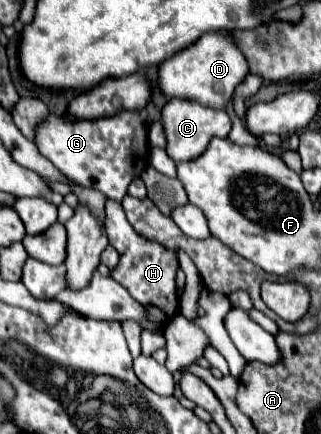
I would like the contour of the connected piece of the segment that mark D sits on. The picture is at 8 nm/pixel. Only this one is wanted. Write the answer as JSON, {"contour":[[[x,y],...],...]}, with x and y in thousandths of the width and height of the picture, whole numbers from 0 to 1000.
{"contour":[[[707,69],[632,78],[601,106],[558,115],[526,143],[508,143],[495,157],[495,198],[526,226],[589,226],[614,230],[632,244],[695,249],[720,226],[732,203],[776,171],[776,152],[745,106],[726,97]]]}

